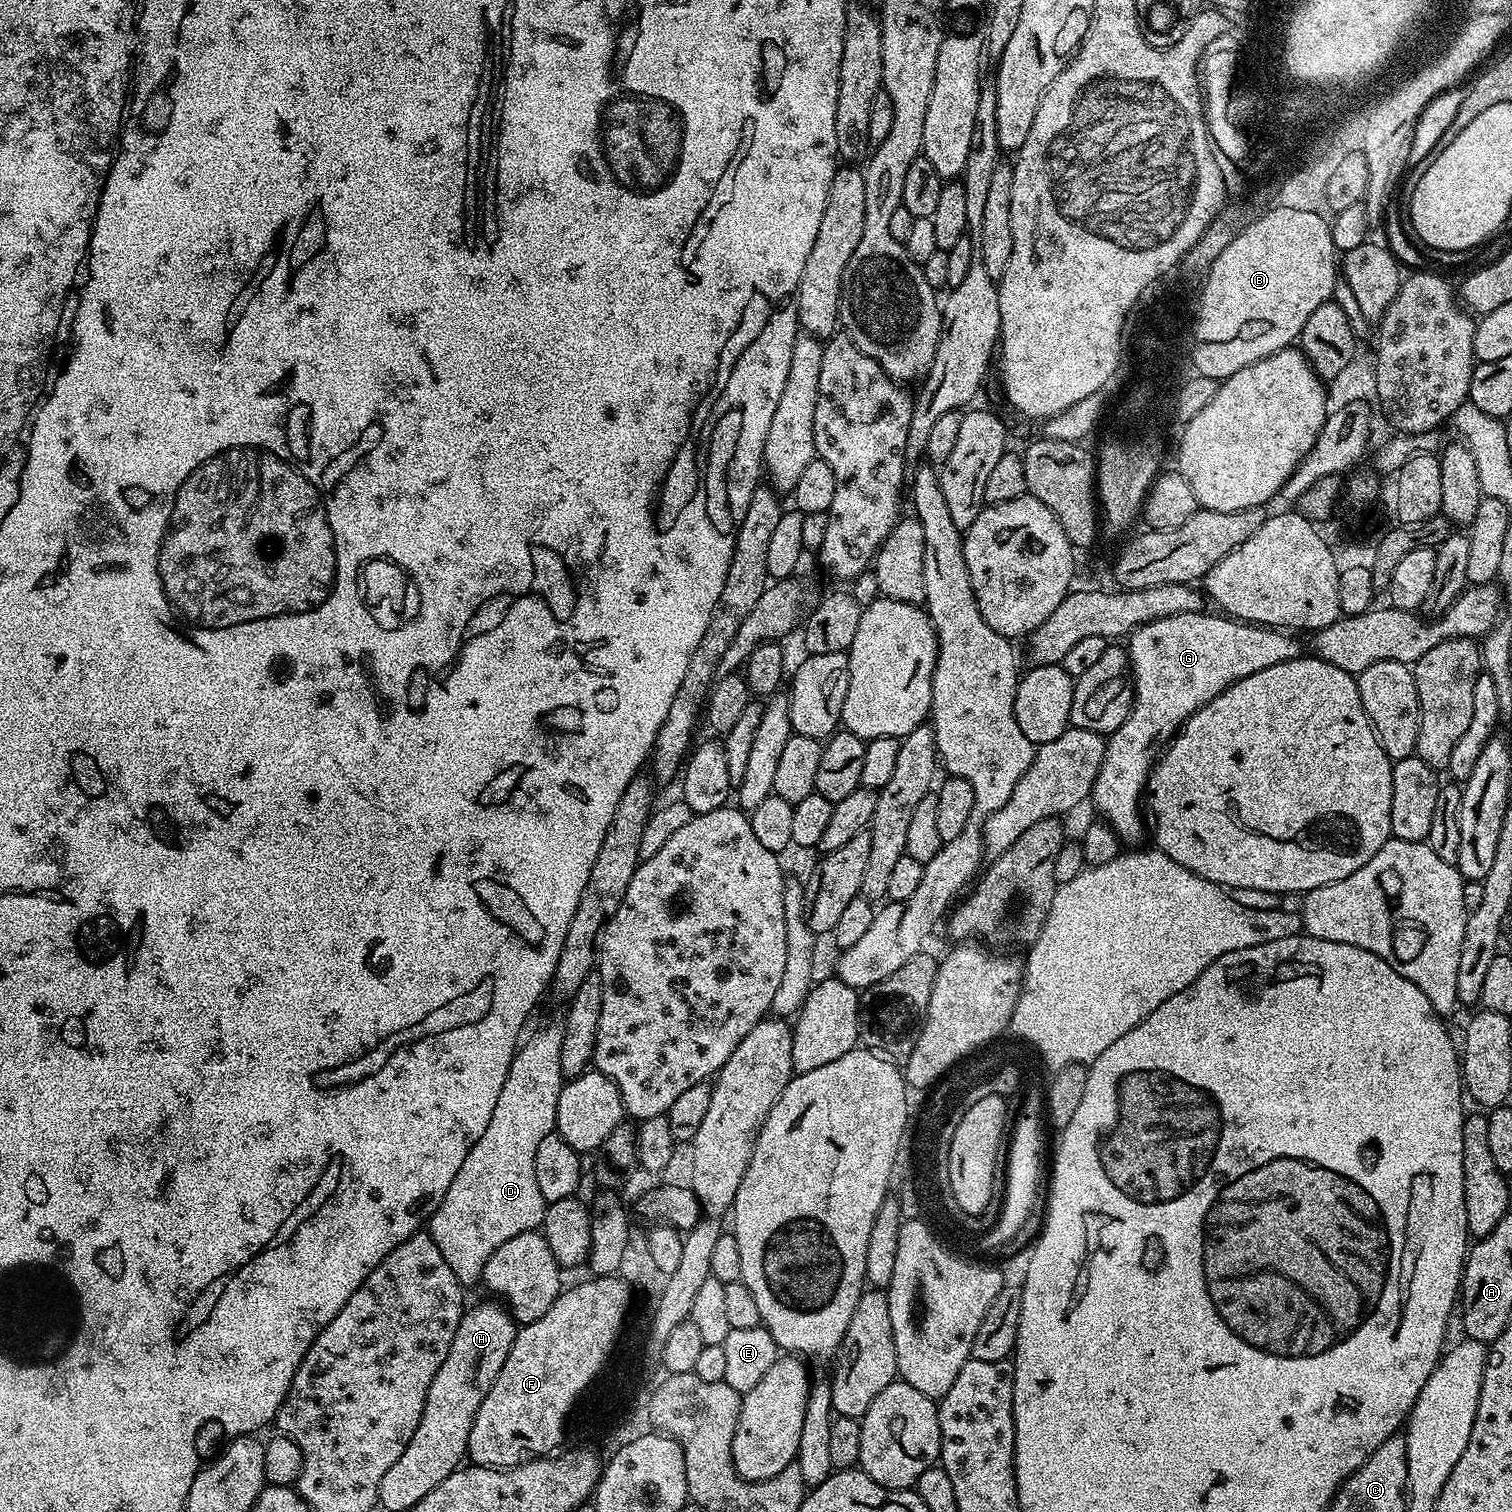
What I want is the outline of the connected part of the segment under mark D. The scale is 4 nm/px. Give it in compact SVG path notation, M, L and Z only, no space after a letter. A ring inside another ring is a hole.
M559 1023L548 1024L517 1047L486 1131L470 1146L462 1170L454 1174L446 1198L426 1225L461 1285L476 1283L496 1251L509 1240L543 1225L546 1201L538 1190L538 1178L534 1178L534 1153L538 1142L556 1131L558 1094L566 1083L562 1074L563 1033ZM459 1240L476 1240L476 1244L456 1244Z

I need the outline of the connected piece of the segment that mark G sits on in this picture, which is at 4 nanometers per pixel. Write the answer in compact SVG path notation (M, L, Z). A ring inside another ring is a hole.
M1205 610L1194 614L1174 614L1170 618L1158 618L1137 628L1127 637L1130 680L1134 685L1132 708L1128 712L1126 722L1122 722L1122 726L1118 726L1118 730L1114 730L1107 737L1102 766L1098 770L1098 778L1094 782L1090 797L1090 804L1100 811L1099 819L1113 828L1125 845L1135 845L1132 843L1143 832L1145 835L1142 797L1146 792L1148 776L1152 773L1156 761L1160 759L1160 753L1168 747L1168 741L1179 732L1180 727L1198 709L1206 706L1206 702L1218 698L1218 694L1222 694L1222 690L1226 690L1234 682L1250 678L1250 674L1258 674L1258 670L1266 670L1266 666L1297 660L1302 654L1302 648L1292 637L1295 635L1291 631L1249 624L1223 614L1211 616L1210 612Z

